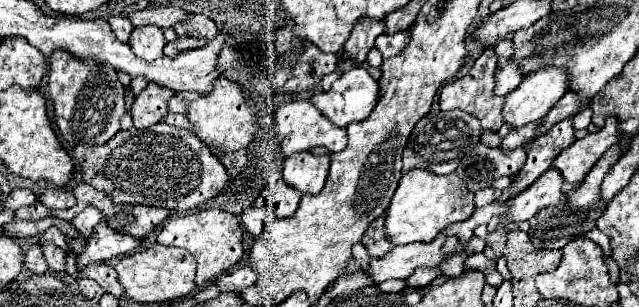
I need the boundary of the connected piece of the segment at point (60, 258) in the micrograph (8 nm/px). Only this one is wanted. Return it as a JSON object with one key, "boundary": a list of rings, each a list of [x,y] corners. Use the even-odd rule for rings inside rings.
{"boundary":[[[45,242],[45,244],[41,244],[41,250],[43,250],[43,256],[51,270],[55,270],[55,272],[65,270],[65,254],[61,248],[57,248],[53,242]]]}

